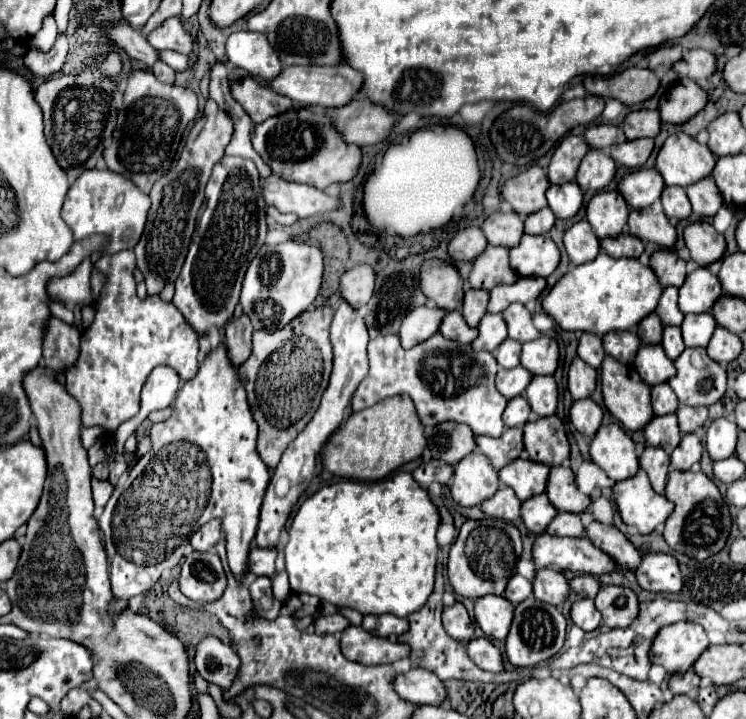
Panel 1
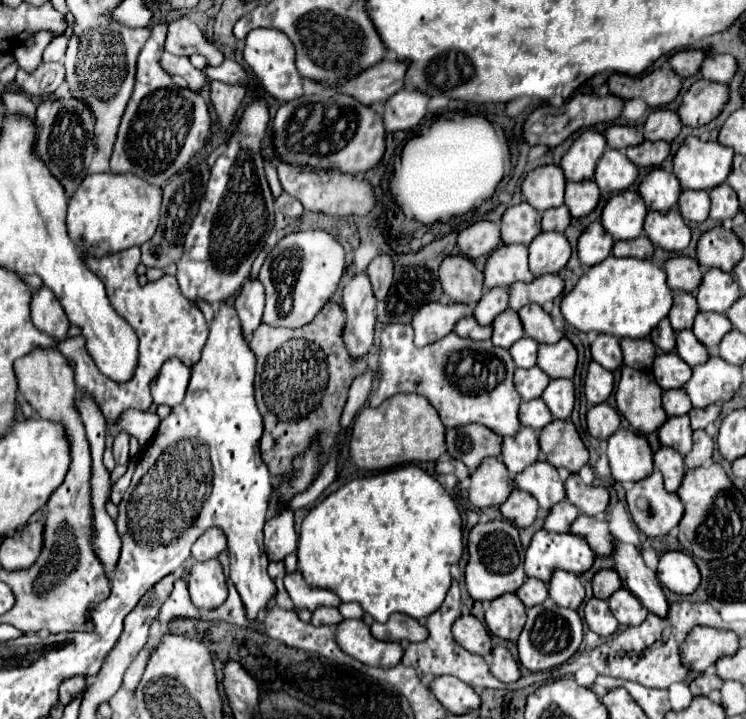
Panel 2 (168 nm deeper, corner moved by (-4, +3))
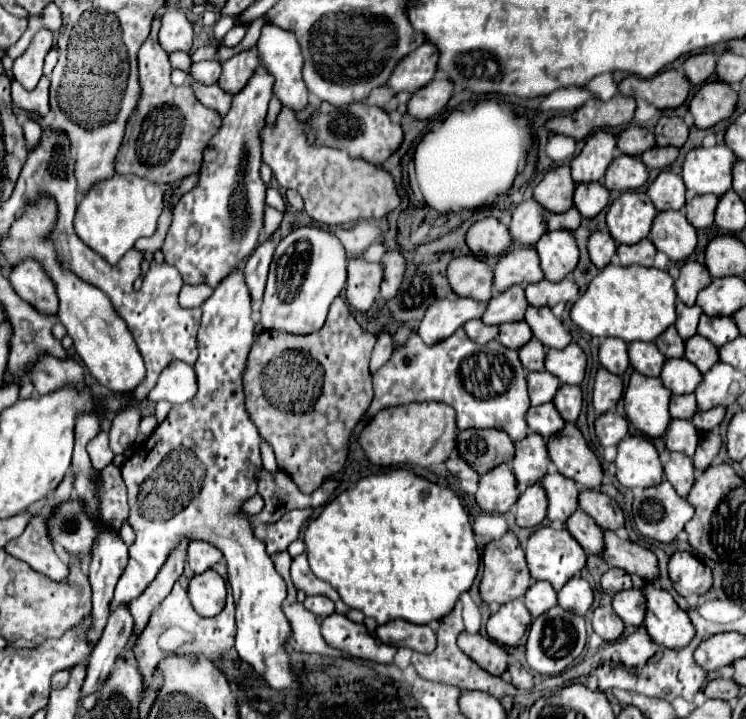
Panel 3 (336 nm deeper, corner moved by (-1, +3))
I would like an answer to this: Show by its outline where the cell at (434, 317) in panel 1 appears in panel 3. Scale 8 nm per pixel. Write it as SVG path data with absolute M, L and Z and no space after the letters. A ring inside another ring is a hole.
M458 298L458 300L436 300L420 322L418 336L426 344L436 344L452 336L460 326L464 326L472 318L482 318L488 304L476 302L472 298Z

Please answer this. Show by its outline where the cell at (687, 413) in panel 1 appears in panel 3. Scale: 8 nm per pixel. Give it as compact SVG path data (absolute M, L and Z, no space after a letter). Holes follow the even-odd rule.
M716 406L716 408L706 410L706 412L696 412L694 418L692 418L692 422L694 422L694 426L696 426L700 432L710 432L710 430L714 430L716 426L722 424L724 414L726 414L726 408L724 408L724 406Z

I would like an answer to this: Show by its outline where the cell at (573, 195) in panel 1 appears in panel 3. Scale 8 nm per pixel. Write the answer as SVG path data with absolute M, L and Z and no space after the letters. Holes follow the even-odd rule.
M600 182L578 184L574 192L574 204L580 210L580 214L586 218L594 218L596 214L600 214L606 208L608 198L610 192Z

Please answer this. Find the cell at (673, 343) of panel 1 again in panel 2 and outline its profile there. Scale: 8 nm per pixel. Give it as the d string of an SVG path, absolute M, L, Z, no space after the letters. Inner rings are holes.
M685 328L685 332L677 332L677 346L675 352L689 364L689 366L697 366L701 362L707 360L709 352L705 350L705 346L695 338L695 334L691 330Z

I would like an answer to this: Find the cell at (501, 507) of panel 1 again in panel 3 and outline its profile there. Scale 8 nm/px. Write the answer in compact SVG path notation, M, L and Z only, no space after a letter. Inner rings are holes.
M534 484L526 488L526 492L516 502L516 524L522 528L538 526L548 514L548 496L544 496L544 488Z

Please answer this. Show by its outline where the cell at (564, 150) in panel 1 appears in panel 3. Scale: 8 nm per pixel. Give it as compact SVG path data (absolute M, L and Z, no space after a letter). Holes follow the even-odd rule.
M598 130L586 140L586 146L582 148L580 156L576 156L570 162L572 178L576 184L580 182L600 182L604 178L604 172L608 170L608 164L616 156L616 136L604 130Z

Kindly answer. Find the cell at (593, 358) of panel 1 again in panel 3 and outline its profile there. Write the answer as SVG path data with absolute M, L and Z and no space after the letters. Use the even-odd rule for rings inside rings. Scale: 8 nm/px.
M606 338L600 344L600 352L598 352L600 364L612 372L612 374L624 374L626 368L630 366L628 360L628 346L624 340L620 338Z

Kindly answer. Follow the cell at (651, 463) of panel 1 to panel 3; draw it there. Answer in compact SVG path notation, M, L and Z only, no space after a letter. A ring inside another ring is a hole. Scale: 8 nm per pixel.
M672 452L670 454L670 460L664 464L664 474L666 474L666 480L676 488L676 492L686 498L690 488L694 486L696 482L696 476L694 476L694 464L688 456L684 456L682 452Z

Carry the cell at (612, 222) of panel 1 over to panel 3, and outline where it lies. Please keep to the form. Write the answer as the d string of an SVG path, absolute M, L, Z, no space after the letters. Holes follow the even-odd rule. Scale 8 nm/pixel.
M624 192L608 208L606 224L618 244L636 244L650 234L656 214L646 192Z

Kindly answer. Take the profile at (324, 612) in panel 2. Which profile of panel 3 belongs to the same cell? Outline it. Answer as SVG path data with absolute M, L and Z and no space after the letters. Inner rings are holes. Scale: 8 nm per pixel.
M306 596L304 608L314 612L316 616L324 618L324 616L330 616L334 612L334 602L328 596Z

